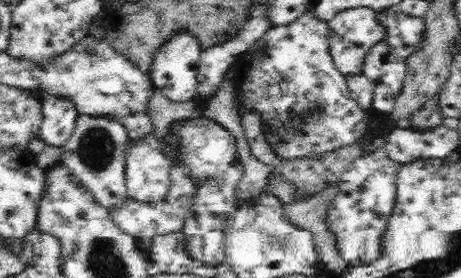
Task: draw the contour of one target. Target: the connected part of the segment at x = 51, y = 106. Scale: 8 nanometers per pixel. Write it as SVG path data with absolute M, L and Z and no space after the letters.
M46 96L43 100L44 118L39 140L48 147L62 148L68 144L80 116L74 103L68 99Z

